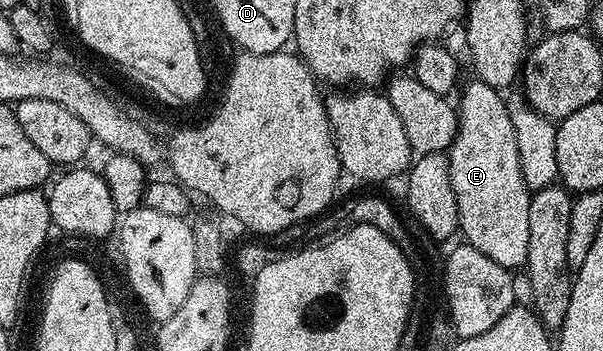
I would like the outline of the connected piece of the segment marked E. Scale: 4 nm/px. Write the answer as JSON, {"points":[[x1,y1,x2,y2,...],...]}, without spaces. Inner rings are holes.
{"points":[[471,79,467,86,462,86,458,94,457,112,459,129,455,133,455,142,449,150,451,162,451,186,457,199,457,215,459,216,458,232,463,233,462,240,472,245,481,255,489,255,493,263,501,263,501,267,512,271,522,270,527,264,529,255,529,203,532,190,525,183,525,175,521,171,521,155,517,151,517,131,513,131,513,119,509,119,509,111,504,94,500,90,489,87,485,82]]}

